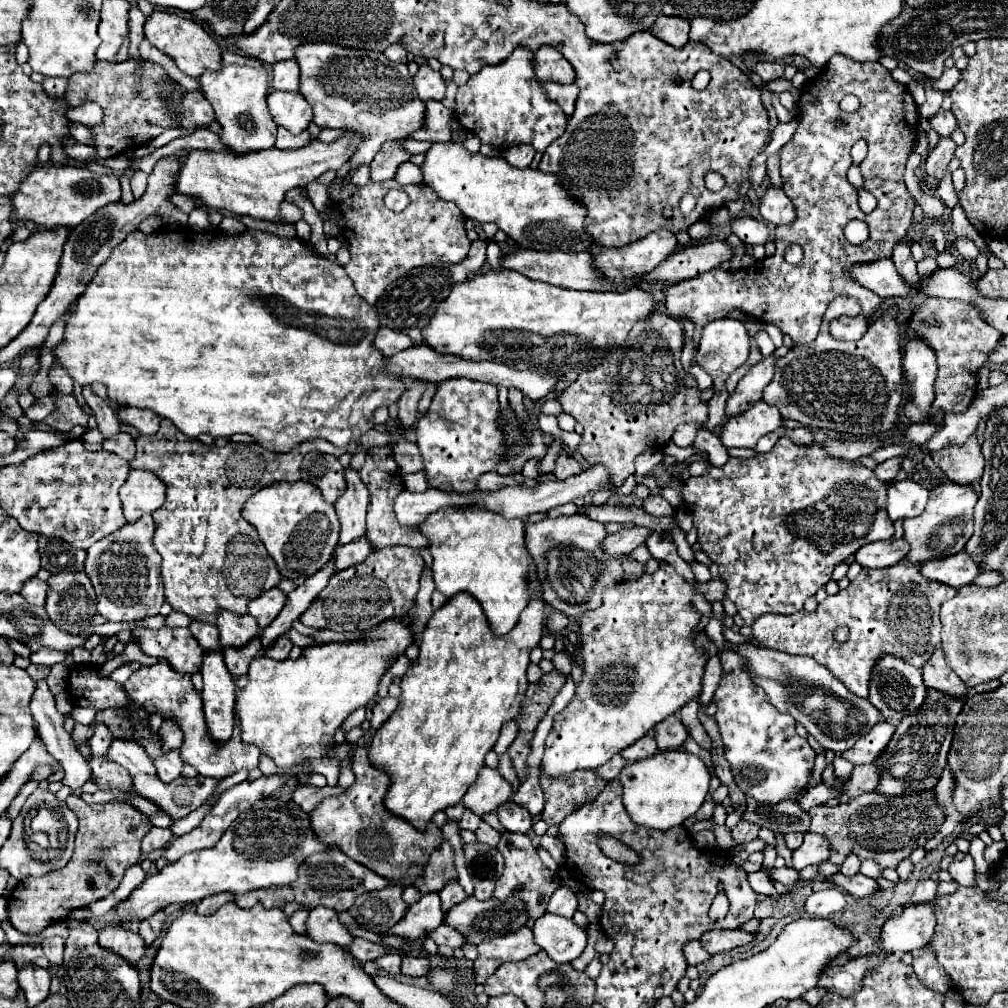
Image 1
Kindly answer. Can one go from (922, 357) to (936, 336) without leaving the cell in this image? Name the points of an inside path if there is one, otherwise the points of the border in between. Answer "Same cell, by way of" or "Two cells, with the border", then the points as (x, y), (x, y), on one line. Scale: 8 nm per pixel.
Two cells, with the border (909, 330), (916, 337), (923, 338), (936, 354), (935, 399), (932, 401), (932, 406), (929, 410), (929, 416), (933, 419)

